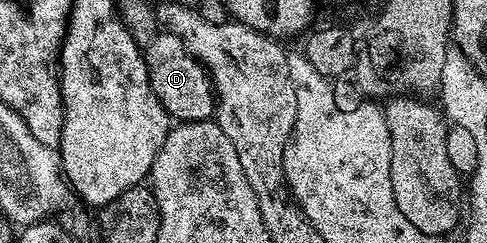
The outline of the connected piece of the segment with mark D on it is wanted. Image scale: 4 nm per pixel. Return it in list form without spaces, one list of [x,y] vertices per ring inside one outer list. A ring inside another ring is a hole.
[[[167,31],[157,32],[156,37],[143,50],[143,54],[154,95],[168,112],[169,118],[177,122],[206,121],[216,113],[214,86],[204,66],[189,53],[178,35]]]

